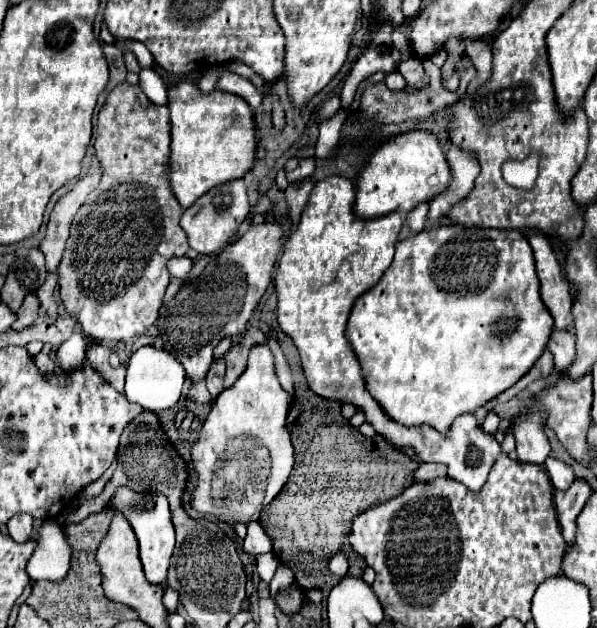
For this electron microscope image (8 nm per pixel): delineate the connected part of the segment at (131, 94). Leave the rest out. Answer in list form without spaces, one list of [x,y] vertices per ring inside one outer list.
[[[118,84],[106,98],[106,104],[100,108],[98,114],[98,130],[96,130],[96,156],[104,168],[102,180],[96,186],[96,190],[92,190],[86,198],[86,202],[80,206],[80,210],[76,212],[72,226],[70,226],[70,236],[66,242],[66,250],[62,256],[62,262],[58,266],[58,288],[60,288],[60,298],[62,304],[66,308],[66,312],[74,318],[78,318],[78,322],[82,324],[82,332],[84,336],[88,336],[90,340],[96,342],[120,342],[120,340],[132,340],[136,336],[142,336],[152,324],[156,324],[158,320],[158,312],[162,308],[162,300],[164,300],[164,292],[166,286],[170,282],[170,274],[166,270],[166,262],[172,256],[184,256],[188,250],[188,238],[184,234],[184,230],[180,228],[180,216],[182,216],[182,208],[178,206],[178,200],[174,198],[172,190],[170,190],[170,180],[168,180],[168,156],[170,156],[170,116],[168,116],[168,108],[166,106],[156,106],[152,104],[146,94],[142,92],[140,86],[132,86],[132,84]]]

